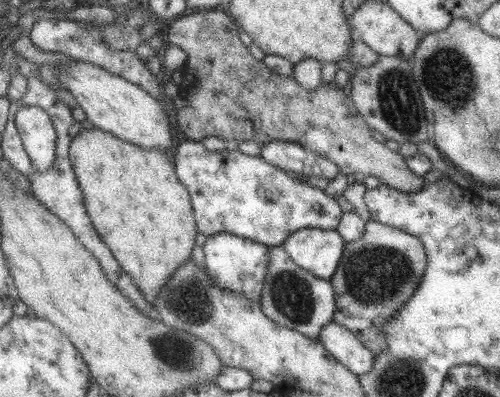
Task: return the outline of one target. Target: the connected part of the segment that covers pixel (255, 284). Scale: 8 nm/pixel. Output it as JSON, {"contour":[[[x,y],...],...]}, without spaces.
{"contour":[[[229,233],[208,236],[203,244],[204,269],[208,277],[220,289],[242,294],[249,301],[259,302],[268,256],[268,247],[247,238]]]}

